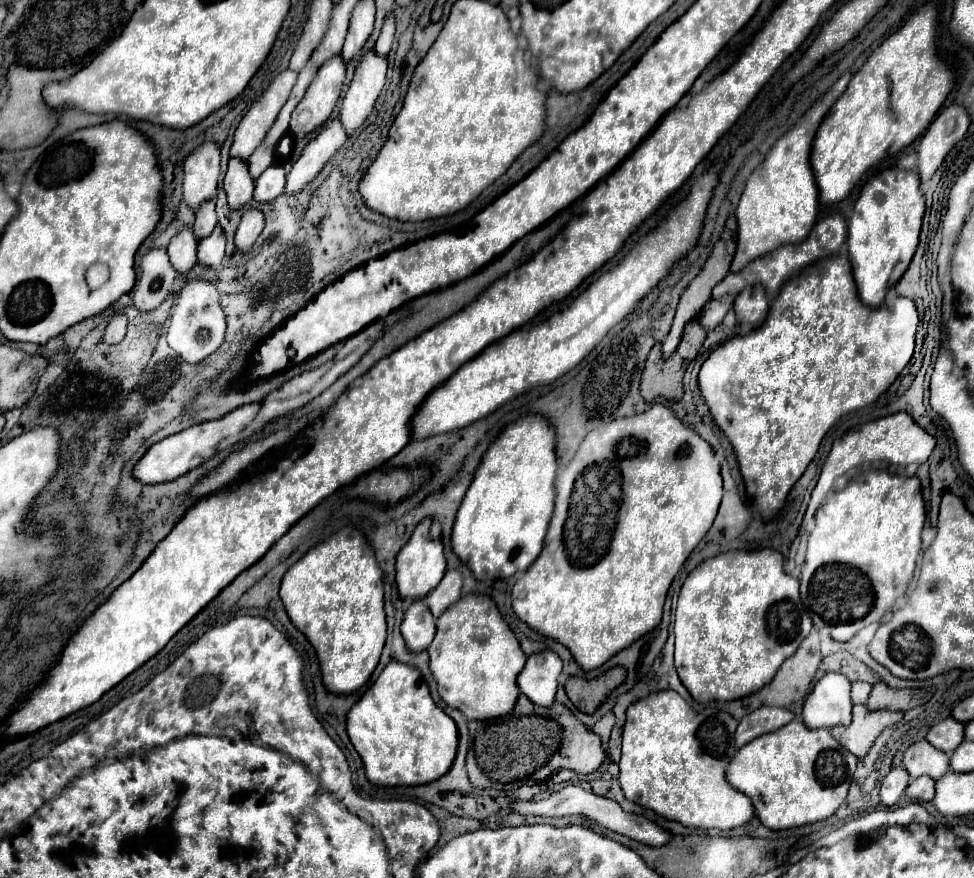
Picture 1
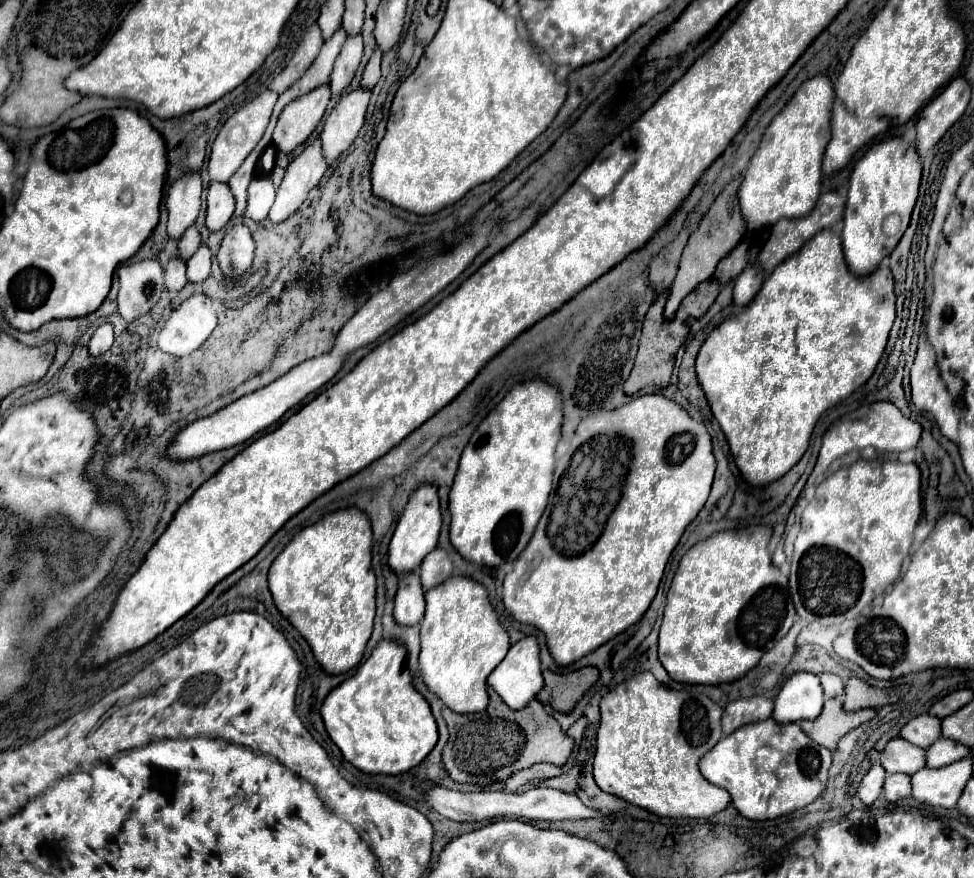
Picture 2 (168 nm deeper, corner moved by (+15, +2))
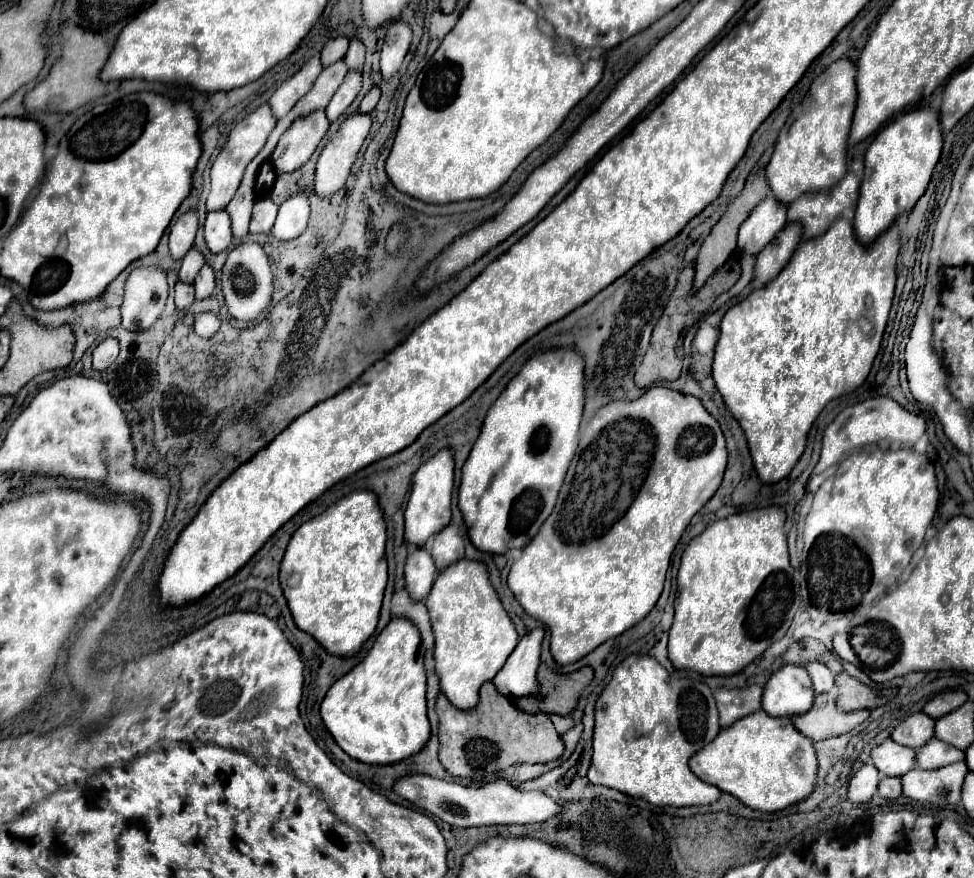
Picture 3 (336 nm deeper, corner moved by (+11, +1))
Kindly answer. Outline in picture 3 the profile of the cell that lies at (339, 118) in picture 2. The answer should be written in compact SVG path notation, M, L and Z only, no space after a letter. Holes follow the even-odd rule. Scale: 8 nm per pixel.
M355 113L341 123L339 131L329 139L325 149L319 155L315 171L315 193L327 197L345 187L345 181L351 173L351 167L357 159L357 153L369 135L371 119L369 115Z

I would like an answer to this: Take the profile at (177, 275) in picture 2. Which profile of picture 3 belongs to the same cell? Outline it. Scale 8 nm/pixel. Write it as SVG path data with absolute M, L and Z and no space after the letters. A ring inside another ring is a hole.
M177 281L177 285L175 285L175 307L179 311L185 311L185 309L191 307L193 301L195 301L195 289L193 289L193 285Z

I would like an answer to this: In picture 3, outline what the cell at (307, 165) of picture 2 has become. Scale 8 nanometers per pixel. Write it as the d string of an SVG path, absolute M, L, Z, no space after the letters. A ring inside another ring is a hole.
M303 193L293 195L279 205L279 215L277 215L275 227L271 229L271 235L279 241L291 241L305 231L307 219L309 219L307 195Z

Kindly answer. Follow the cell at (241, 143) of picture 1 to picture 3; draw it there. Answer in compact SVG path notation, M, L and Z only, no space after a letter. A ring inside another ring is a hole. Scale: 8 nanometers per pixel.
M267 103L261 105L259 109L255 109L251 115L247 115L243 121L239 121L235 125L235 129L231 131L225 147L221 149L221 153L215 159L213 169L211 169L211 191L207 197L207 211L221 211L227 207L227 203L233 199L233 195L241 183L241 175L245 173L245 167L261 151L261 147L265 145L273 127L275 127L275 117L273 117L271 107L267 107Z

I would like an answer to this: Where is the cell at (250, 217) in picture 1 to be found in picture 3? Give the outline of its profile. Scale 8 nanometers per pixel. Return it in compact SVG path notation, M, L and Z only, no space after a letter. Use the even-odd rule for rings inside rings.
M241 243L229 253L227 263L223 265L221 289L223 289L227 311L233 319L253 321L261 315L261 311L271 303L271 295L273 295L273 275L269 269L269 259L261 245Z

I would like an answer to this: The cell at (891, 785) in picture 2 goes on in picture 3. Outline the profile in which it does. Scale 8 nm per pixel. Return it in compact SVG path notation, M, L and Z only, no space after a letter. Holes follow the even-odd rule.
M881 777L879 795L885 799L895 799L901 795L901 777Z

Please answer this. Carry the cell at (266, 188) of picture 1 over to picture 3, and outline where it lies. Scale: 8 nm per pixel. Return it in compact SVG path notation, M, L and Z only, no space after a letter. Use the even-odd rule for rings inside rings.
M267 197L259 199L253 207L253 217L251 217L251 233L269 233L277 217L277 205Z

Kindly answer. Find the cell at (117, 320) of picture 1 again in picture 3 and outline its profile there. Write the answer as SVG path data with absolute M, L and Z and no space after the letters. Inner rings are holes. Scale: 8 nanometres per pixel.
M105 339L101 341L95 351L93 351L93 369L95 371L105 371L109 365L113 365L113 361L119 355L119 343L117 339Z

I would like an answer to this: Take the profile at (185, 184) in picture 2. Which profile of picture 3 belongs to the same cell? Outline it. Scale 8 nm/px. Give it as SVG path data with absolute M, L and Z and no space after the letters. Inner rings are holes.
M189 211L179 217L179 221L169 231L169 251L173 261L179 261L195 243L197 233L197 213Z

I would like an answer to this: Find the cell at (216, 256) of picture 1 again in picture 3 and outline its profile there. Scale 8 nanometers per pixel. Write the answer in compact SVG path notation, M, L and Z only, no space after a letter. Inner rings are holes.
M203 265L203 269L199 271L197 279L195 279L195 291L197 291L197 299L207 299L213 295L215 289L215 275L213 269L209 265Z

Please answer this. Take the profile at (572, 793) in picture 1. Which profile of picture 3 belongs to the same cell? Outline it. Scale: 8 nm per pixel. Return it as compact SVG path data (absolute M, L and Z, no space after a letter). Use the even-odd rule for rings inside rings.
M403 775L393 783L393 791L453 827L539 823L561 811L559 801L541 791L519 791L507 779L497 779L483 787L463 787L461 783L449 783L429 775Z

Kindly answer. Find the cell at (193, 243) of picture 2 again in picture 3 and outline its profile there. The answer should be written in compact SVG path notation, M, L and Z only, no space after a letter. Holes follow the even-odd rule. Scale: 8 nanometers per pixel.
M191 249L185 259L181 261L181 269L179 269L179 279L183 283L193 283L193 279L197 277L197 273L201 271L201 267L205 265L203 255L197 249Z

